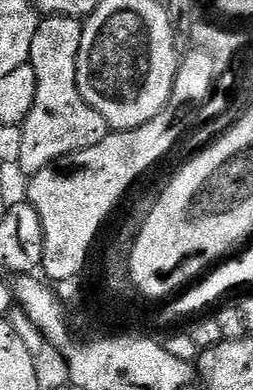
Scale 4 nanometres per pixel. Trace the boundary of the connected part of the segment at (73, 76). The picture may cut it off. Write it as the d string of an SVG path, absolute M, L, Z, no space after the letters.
M46 16L39 19L36 38L32 38L32 50L28 63L36 70L36 102L28 114L28 118L20 126L24 134L24 142L20 149L17 167L26 171L27 177L35 176L40 170L51 167L61 156L73 157L85 148L96 146L108 134L106 120L84 98L78 89L78 55L82 41L83 21L76 16Z

